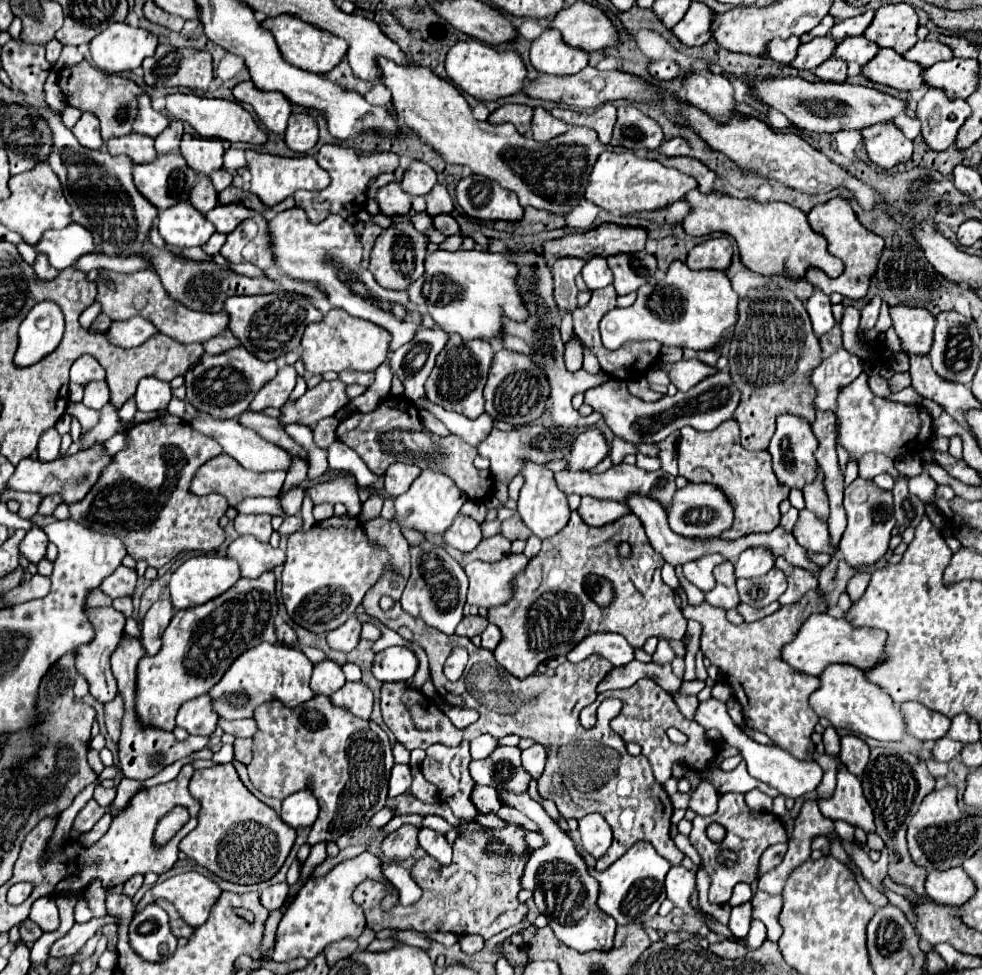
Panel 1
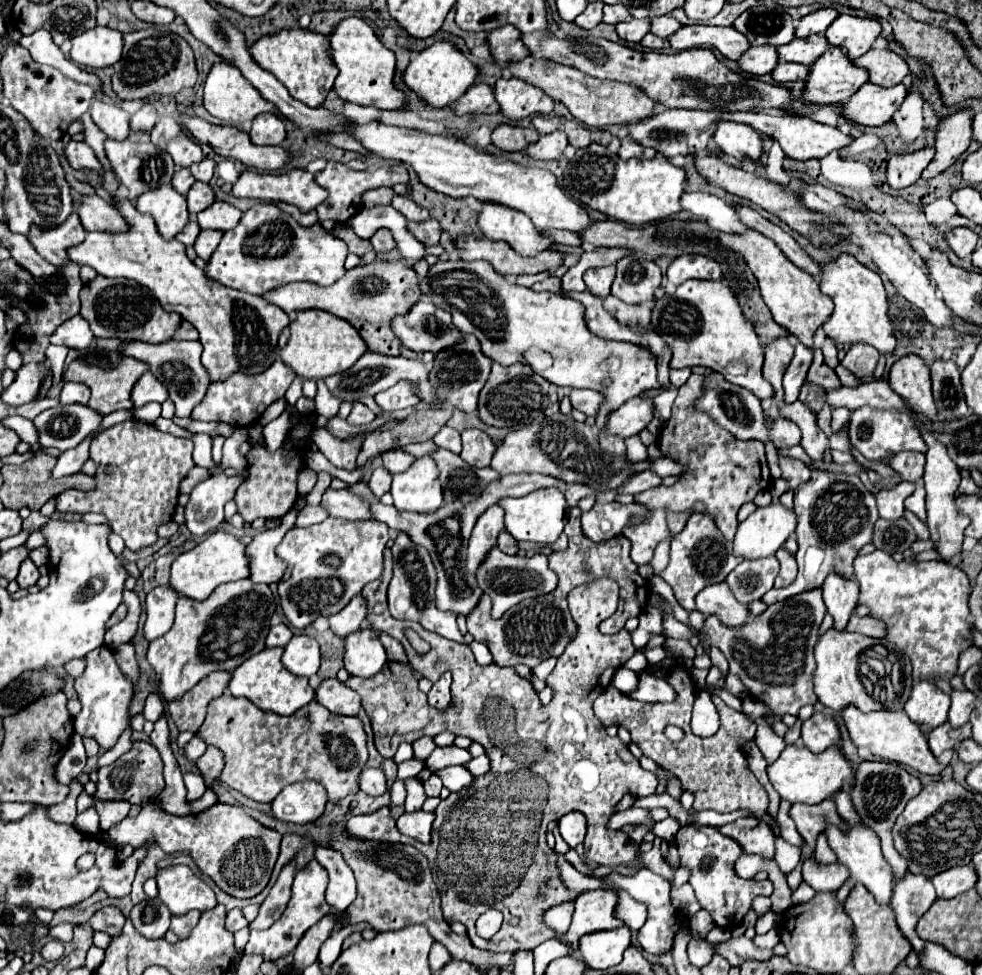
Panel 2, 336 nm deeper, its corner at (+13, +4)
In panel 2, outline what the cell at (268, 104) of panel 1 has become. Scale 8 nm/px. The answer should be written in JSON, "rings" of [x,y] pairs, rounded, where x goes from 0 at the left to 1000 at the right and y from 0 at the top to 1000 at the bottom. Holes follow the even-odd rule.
{"rings":[[[229,64],[217,66],[217,70],[211,78],[211,84],[209,84],[209,103],[207,103],[207,107],[209,107],[209,111],[215,119],[225,123],[227,127],[235,127],[235,129],[241,129],[241,131],[254,127],[262,117],[280,113],[280,109],[274,103],[270,103],[266,98],[266,94],[262,94],[262,90],[258,90],[245,78],[245,74],[239,68],[229,66]]]}

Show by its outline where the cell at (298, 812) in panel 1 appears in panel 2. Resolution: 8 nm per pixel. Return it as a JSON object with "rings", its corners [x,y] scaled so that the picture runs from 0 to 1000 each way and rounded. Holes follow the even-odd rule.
{"rings":[[[300,802],[290,806],[288,812],[276,823],[278,837],[288,843],[315,845],[321,843],[333,825],[333,812],[323,802]]]}

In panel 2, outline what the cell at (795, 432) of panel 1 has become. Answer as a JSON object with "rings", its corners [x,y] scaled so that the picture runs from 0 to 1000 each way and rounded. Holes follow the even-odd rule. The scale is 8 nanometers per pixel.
{"rings":[[[700,287],[687,302],[677,302],[667,310],[663,334],[683,357],[683,377],[722,375],[734,382],[738,390],[765,400],[771,408],[787,408],[787,396],[777,388],[777,355],[771,343],[757,326],[746,299],[732,287]]]}

